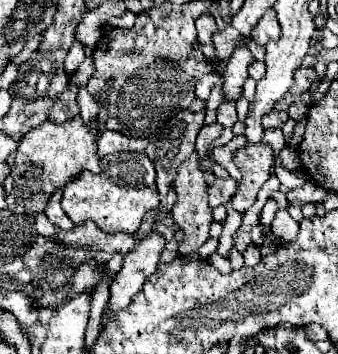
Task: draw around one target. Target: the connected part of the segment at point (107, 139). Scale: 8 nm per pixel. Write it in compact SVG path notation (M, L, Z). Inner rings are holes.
M104 131L98 137L98 159L102 159L108 153L114 151L144 151L148 145L148 139L128 139L126 135L116 135L114 131Z

